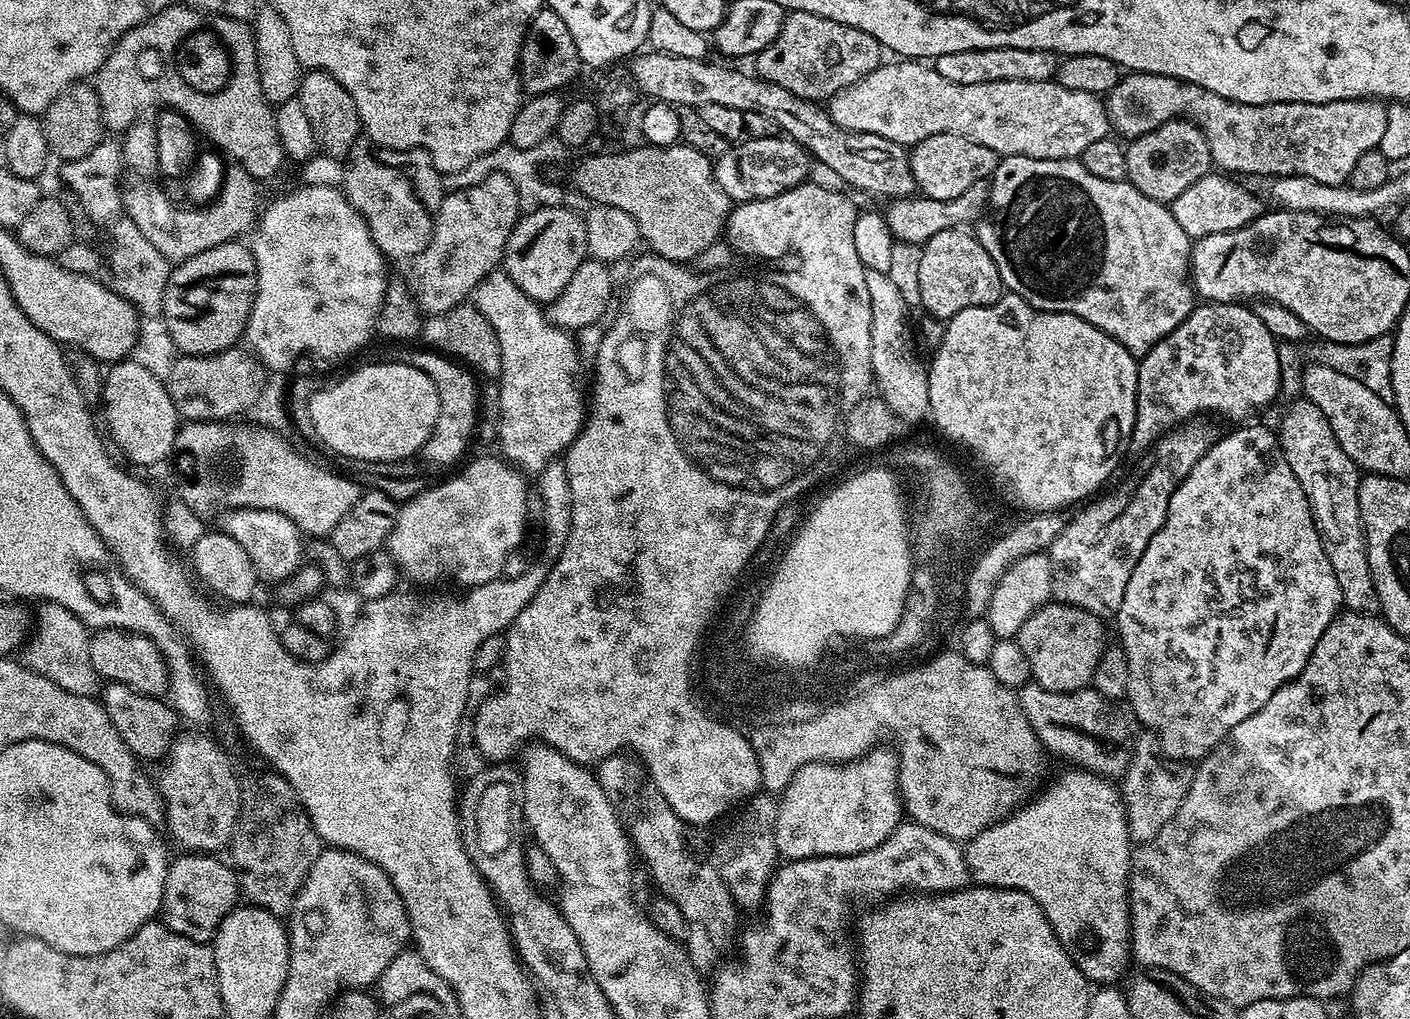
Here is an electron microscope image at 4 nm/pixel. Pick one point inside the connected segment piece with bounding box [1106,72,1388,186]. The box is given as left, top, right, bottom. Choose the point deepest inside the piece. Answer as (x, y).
(1323, 141)

